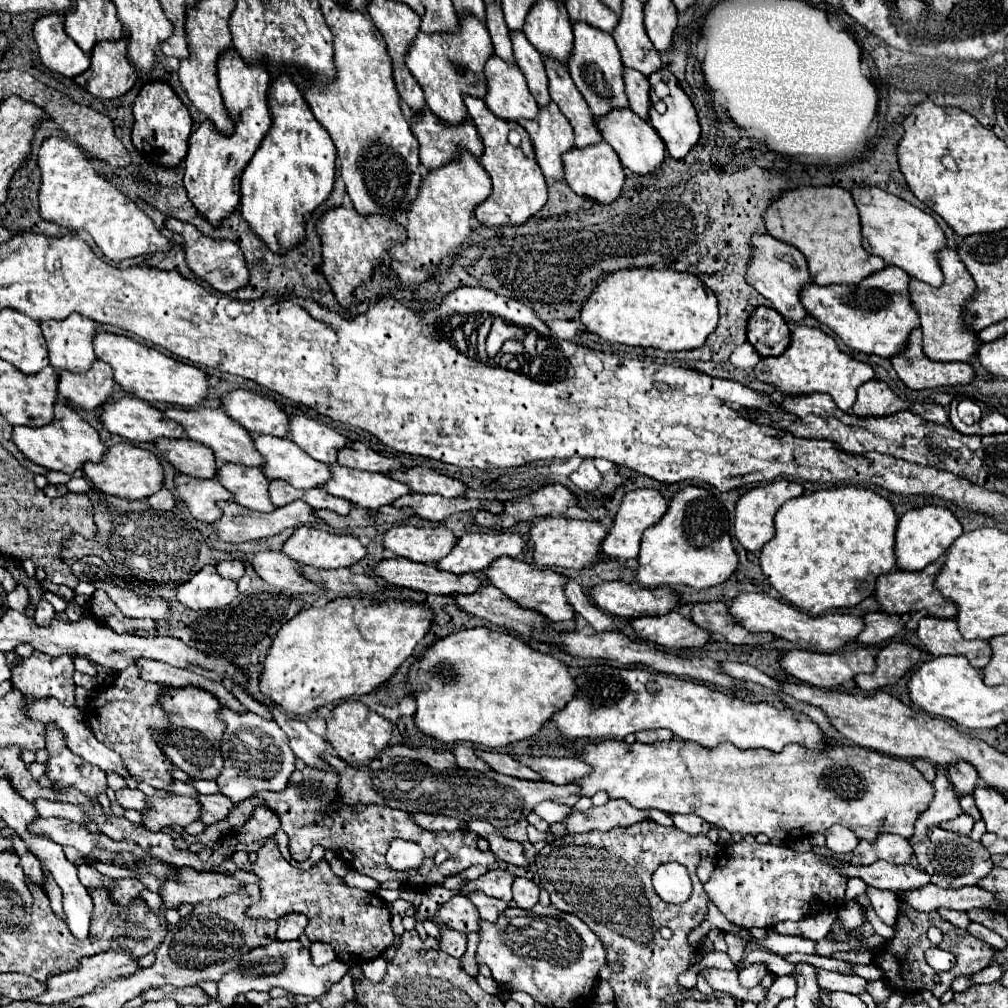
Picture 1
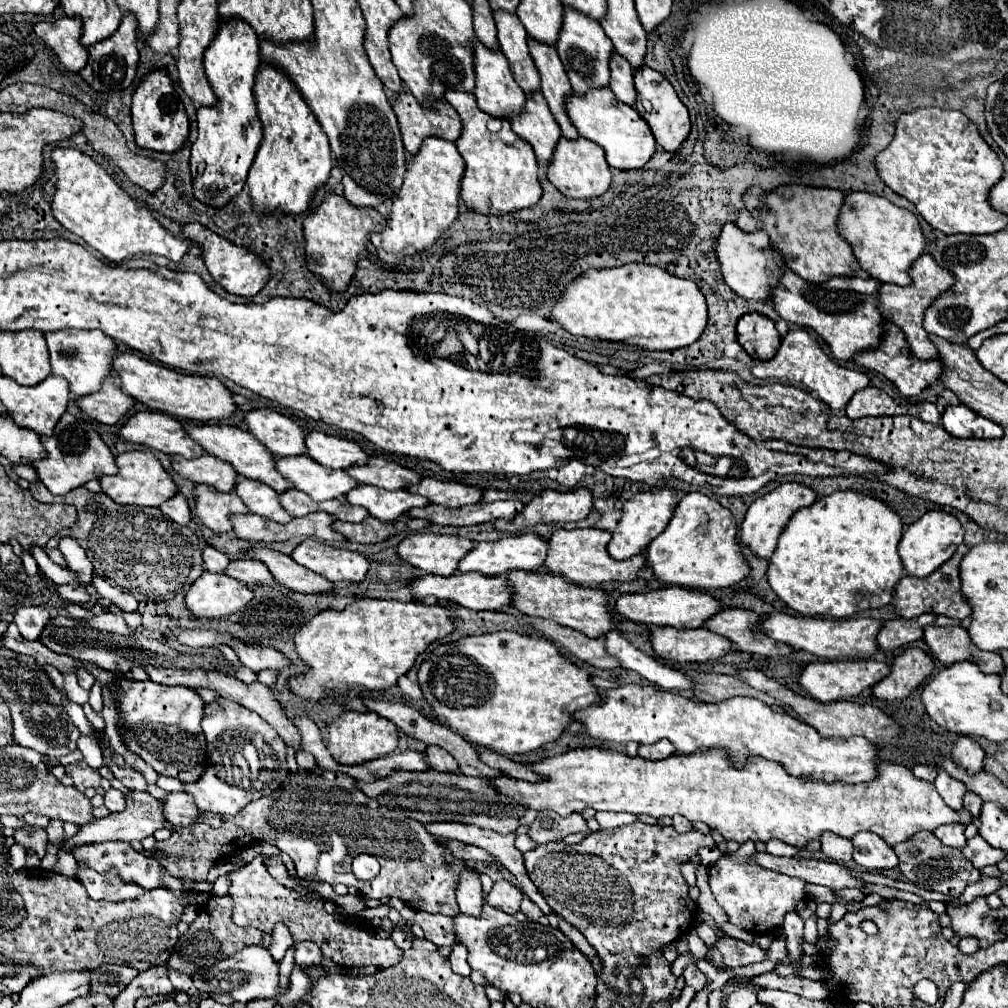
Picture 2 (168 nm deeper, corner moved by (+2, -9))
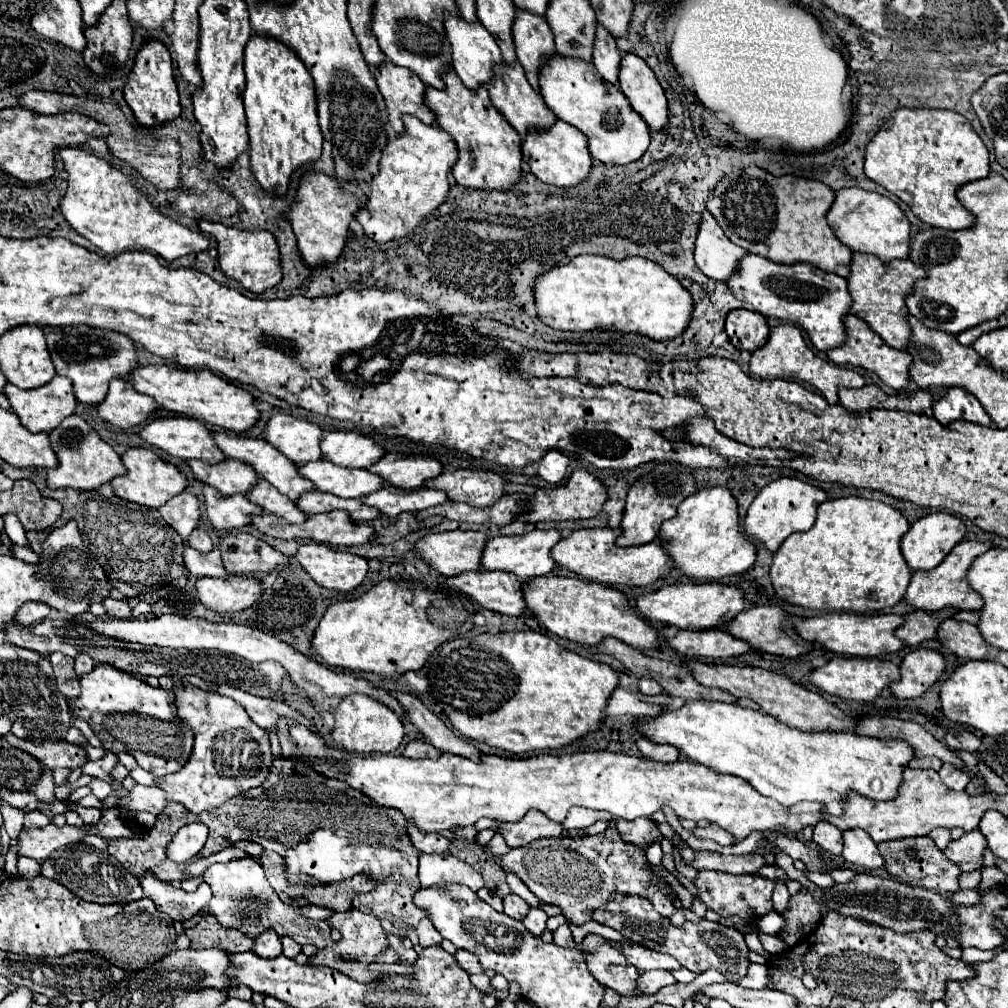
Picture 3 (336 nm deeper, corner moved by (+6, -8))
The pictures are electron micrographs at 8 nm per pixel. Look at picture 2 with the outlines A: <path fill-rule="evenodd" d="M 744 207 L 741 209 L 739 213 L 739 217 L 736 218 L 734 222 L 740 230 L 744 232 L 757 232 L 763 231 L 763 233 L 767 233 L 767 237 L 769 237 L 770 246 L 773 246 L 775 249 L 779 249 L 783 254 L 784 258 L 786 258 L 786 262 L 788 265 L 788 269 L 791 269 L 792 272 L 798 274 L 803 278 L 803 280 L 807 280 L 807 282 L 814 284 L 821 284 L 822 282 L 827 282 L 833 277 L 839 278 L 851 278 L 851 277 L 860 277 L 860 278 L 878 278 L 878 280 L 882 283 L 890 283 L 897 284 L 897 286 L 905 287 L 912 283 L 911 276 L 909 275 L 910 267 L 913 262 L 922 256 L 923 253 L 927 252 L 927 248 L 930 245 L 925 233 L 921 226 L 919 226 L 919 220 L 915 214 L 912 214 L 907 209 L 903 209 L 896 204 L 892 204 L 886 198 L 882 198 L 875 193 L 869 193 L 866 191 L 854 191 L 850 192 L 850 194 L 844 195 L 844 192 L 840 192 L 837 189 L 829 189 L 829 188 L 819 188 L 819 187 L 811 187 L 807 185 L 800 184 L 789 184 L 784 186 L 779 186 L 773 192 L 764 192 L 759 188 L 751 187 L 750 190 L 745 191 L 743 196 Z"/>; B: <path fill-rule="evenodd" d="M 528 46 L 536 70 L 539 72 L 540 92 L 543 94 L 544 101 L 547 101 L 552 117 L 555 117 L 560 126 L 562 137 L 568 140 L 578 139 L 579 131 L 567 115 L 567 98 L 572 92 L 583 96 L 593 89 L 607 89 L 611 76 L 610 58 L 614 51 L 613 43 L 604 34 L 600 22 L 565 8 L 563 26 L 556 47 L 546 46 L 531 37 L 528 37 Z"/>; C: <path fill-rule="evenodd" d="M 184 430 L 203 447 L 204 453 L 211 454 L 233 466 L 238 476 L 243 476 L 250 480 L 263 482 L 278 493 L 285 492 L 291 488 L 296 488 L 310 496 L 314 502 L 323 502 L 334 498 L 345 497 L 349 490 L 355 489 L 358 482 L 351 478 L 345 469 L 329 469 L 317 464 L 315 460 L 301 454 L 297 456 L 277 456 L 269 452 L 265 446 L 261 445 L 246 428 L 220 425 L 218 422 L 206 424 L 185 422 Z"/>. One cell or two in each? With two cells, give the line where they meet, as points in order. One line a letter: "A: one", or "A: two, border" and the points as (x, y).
A: two, border (844, 195), (843, 203), (838, 213), (837, 229), (850, 245), (858, 264), (870, 276)
B: two, border (556, 47), (556, 52), (572, 91)
C: two, border (274, 455), (274, 467), (292, 487)

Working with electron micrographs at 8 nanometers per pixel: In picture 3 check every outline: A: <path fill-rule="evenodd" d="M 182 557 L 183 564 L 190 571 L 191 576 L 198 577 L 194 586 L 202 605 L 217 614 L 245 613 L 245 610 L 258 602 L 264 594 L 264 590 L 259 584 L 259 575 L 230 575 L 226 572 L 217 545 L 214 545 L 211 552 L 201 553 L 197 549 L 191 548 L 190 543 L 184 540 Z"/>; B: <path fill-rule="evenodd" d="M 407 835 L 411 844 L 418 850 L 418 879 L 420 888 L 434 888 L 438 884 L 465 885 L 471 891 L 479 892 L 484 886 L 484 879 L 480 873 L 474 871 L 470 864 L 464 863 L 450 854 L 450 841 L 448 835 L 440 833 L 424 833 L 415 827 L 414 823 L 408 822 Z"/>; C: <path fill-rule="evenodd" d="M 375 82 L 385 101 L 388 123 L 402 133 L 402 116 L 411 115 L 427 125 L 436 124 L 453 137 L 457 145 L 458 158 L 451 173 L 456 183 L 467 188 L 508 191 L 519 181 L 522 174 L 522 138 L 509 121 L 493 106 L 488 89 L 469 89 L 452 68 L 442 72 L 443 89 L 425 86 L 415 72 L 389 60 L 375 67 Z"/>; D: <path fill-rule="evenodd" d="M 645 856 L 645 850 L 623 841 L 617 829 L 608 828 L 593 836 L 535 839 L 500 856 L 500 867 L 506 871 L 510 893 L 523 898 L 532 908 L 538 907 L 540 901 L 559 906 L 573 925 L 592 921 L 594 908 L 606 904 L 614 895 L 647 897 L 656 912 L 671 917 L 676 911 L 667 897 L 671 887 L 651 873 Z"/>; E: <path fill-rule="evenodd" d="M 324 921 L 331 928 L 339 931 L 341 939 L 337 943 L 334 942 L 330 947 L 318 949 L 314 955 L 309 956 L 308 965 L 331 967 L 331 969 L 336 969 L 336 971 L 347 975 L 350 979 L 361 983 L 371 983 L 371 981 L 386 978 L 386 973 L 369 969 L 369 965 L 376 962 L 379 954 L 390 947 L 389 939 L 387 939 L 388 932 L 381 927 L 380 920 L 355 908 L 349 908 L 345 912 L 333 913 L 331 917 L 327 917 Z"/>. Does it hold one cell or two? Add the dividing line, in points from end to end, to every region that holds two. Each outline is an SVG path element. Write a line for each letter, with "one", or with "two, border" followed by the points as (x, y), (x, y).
A: two, border (230, 575), (222, 577), (200, 576), (198, 578)
B: two, border (419, 853), (439, 852), (449, 854)
C: two, border (426, 86), (424, 88), (423, 102), (434, 114), (436, 123)
D: two, border (506, 873), (512, 872), (540, 900)
E: one

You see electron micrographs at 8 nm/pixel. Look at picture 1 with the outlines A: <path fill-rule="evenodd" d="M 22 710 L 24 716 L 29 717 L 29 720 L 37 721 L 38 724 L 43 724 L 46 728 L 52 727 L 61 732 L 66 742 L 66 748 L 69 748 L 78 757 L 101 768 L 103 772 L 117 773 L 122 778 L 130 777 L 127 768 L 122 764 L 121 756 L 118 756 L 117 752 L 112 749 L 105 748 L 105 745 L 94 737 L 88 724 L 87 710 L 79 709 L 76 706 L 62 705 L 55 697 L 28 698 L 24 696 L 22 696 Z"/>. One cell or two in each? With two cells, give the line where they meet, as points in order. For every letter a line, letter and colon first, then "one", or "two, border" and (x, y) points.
A: one

